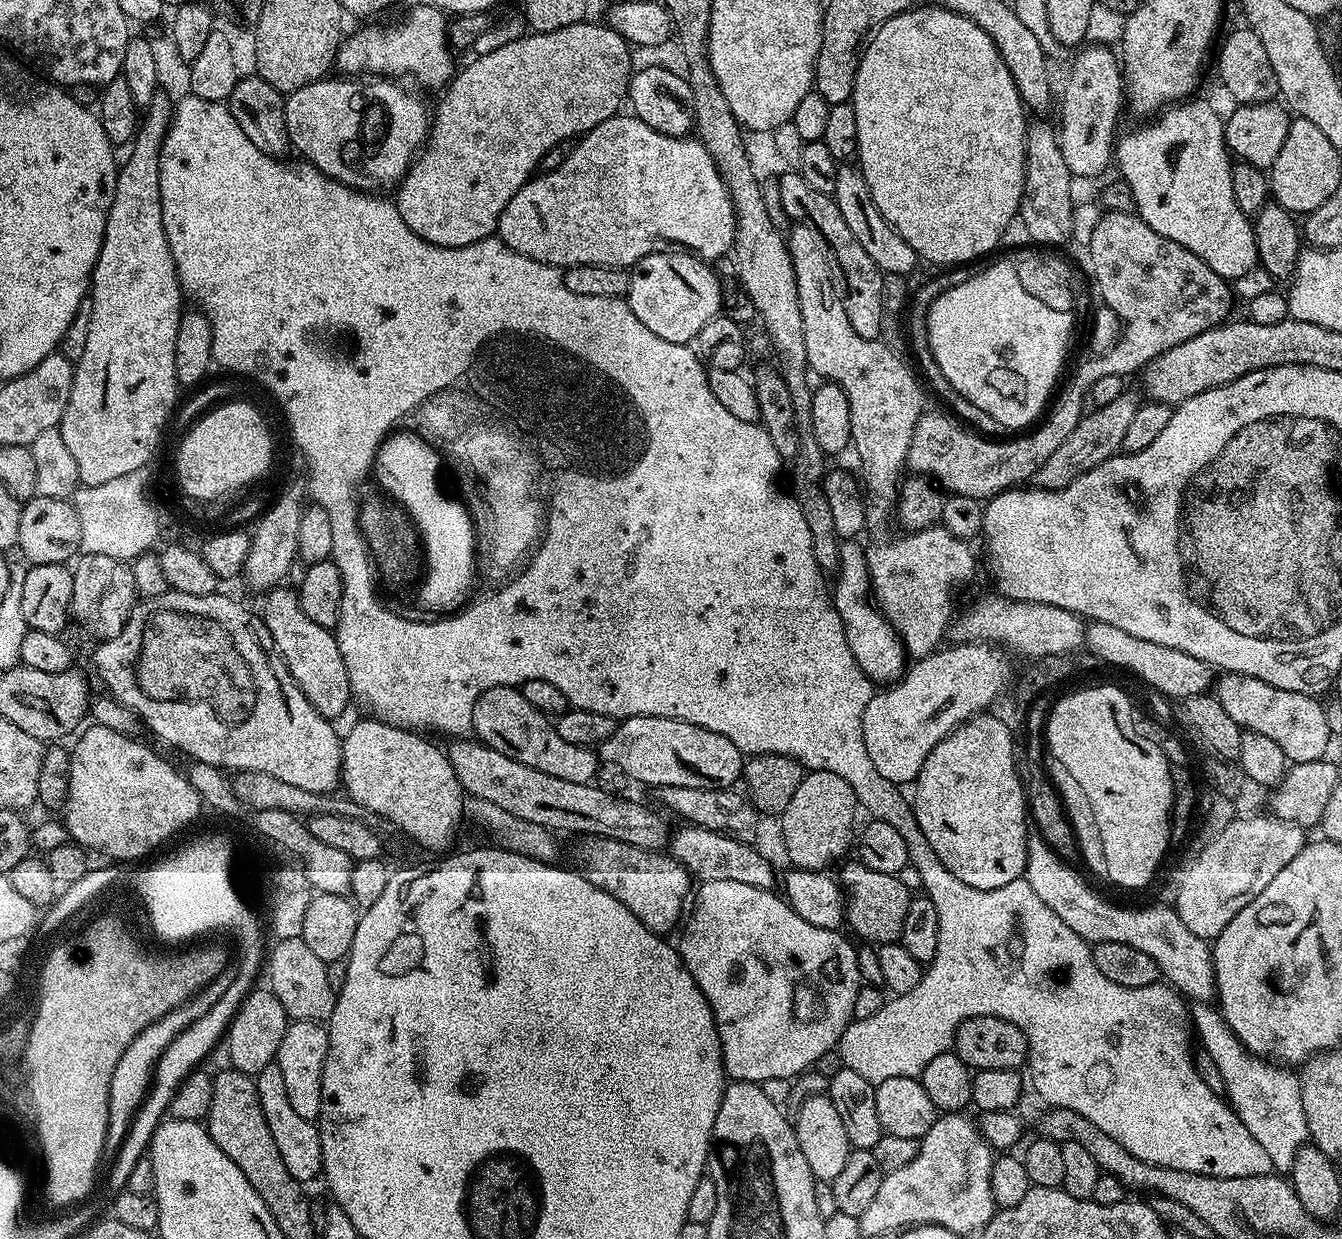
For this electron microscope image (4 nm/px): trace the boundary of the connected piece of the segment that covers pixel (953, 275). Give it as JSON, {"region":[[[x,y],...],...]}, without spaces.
{"region":[[[969,262],[959,266],[952,266],[947,270],[941,271],[944,272],[941,276],[930,277],[917,292],[915,289],[915,291],[911,293],[910,307],[906,312],[906,317],[908,316],[908,340],[912,343],[912,352],[916,355],[917,362],[920,363],[918,372],[922,377],[923,383],[927,385],[929,389],[932,387],[933,390],[953,408],[951,411],[955,413],[965,425],[971,426],[979,435],[985,438],[1000,438],[1003,437],[1006,432],[1002,426],[1002,422],[997,422],[993,416],[986,414],[986,410],[978,410],[978,406],[974,406],[974,402],[962,398],[962,394],[958,394],[958,390],[954,390],[954,386],[950,386],[950,382],[946,382],[946,374],[942,374],[942,370],[938,370],[938,362],[934,362],[934,354],[928,345],[928,321],[926,319],[926,313],[930,305],[946,290],[950,290],[962,282],[970,282],[970,278],[978,278],[978,274],[982,274],[984,270],[985,265],[980,262]]]}

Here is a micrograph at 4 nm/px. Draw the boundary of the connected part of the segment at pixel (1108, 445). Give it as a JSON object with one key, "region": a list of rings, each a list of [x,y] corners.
{"region":[[[1120,392],[1113,400],[1105,402],[1101,408],[1085,411],[1083,418],[1074,426],[1074,431],[1046,462],[1036,471],[1034,480],[1042,488],[1065,488],[1074,482],[1082,474],[1094,470],[1102,462],[1106,462],[1111,456],[1117,455],[1123,449],[1126,429],[1130,427],[1130,421],[1134,414],[1140,409],[1142,400],[1132,392]]]}

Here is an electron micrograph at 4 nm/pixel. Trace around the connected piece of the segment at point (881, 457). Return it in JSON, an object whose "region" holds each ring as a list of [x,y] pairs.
{"region":[[[796,222],[789,227],[786,233],[786,243],[788,246],[788,253],[794,262],[794,278],[798,286],[798,310],[802,314],[802,334],[806,334],[806,358],[808,359],[808,367],[813,373],[816,372],[825,381],[836,384],[846,394],[846,398],[850,402],[850,434],[852,435],[851,447],[856,448],[856,456],[860,459],[860,472],[858,471],[859,479],[862,481],[863,491],[866,493],[866,503],[868,506],[868,523],[867,527],[872,528],[872,545],[867,545],[866,555],[868,557],[868,576],[872,580],[871,595],[874,597],[875,603],[878,605],[884,617],[894,626],[894,630],[900,635],[900,641],[904,643],[904,651],[909,657],[919,658],[921,656],[929,656],[931,652],[937,651],[945,643],[944,635],[948,632],[948,627],[953,627],[954,612],[952,616],[952,603],[956,600],[955,588],[960,588],[972,575],[976,572],[976,556],[972,553],[973,545],[967,540],[959,540],[956,536],[948,533],[943,526],[933,526],[931,528],[924,528],[921,532],[914,532],[911,534],[902,534],[904,536],[895,536],[894,533],[888,532],[888,519],[893,519],[894,513],[898,508],[898,501],[902,493],[902,477],[906,472],[906,465],[908,462],[908,451],[910,444],[914,438],[914,432],[920,421],[920,417],[925,415],[926,407],[924,408],[924,392],[921,381],[918,379],[917,373],[912,372],[887,348],[886,345],[880,344],[879,339],[867,340],[862,338],[862,334],[858,334],[858,330],[854,330],[854,326],[850,326],[850,318],[846,318],[846,310],[844,309],[844,297],[838,291],[836,293],[836,284],[832,281],[832,272],[834,276],[834,257],[829,249],[826,238],[822,235],[814,225],[807,222]]]}

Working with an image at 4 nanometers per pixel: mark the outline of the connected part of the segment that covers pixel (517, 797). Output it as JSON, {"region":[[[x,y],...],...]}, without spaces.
{"region":[[[456,738],[451,743],[452,745],[447,745],[446,748],[448,761],[450,766],[454,766],[454,774],[464,787],[465,793],[477,800],[494,802],[494,806],[502,806],[502,810],[506,810],[506,814],[510,814],[514,820],[525,820],[556,834],[581,832],[579,835],[584,838],[610,838],[626,842],[635,848],[644,848],[648,852],[660,852],[669,847],[670,827],[668,828],[667,822],[636,800],[619,800],[614,793],[607,792],[604,788],[596,788],[595,783],[566,782],[562,778],[542,774],[542,770],[534,770],[534,766],[522,766],[522,762],[514,762],[514,758],[506,758],[506,754],[498,754],[498,750],[480,743],[475,738]]]}

